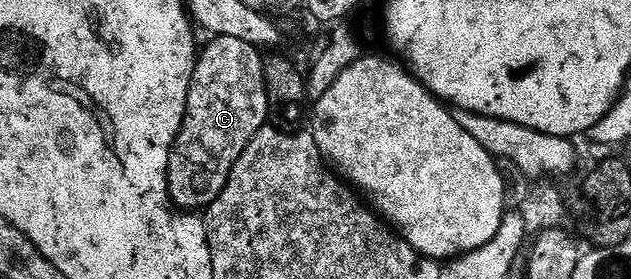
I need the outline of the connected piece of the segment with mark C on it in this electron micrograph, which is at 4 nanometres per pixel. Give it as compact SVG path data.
M215 35L197 56L193 77L190 79L185 117L178 134L179 145L171 152L169 165L169 193L171 204L179 210L202 211L218 199L227 184L236 161L243 155L252 137L269 120L267 91L264 85L262 60L259 48L239 38Z

